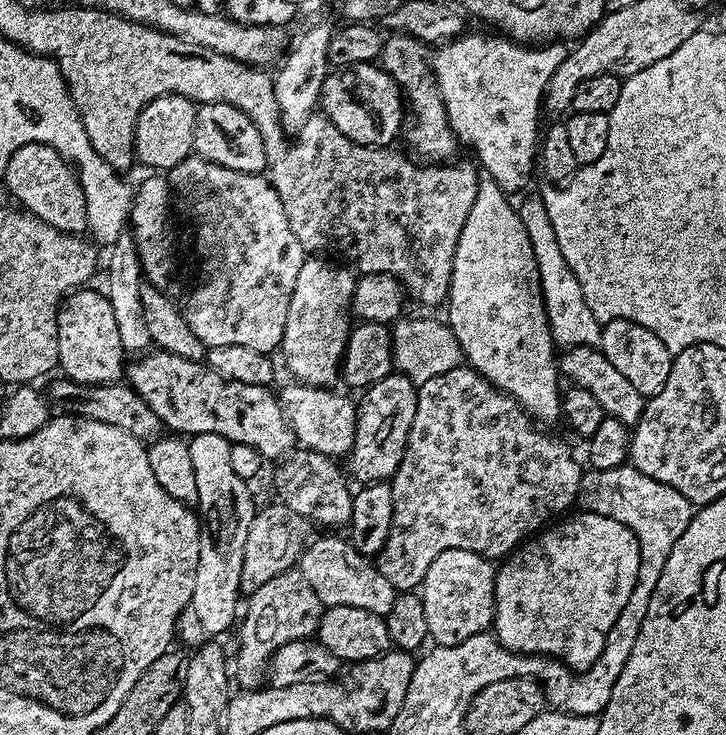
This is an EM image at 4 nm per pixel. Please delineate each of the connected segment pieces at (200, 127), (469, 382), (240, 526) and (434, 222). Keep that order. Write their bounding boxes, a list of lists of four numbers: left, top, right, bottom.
[[192,104,269,173],[374,367,582,590],[187,434,258,638],[270,114,482,305]]

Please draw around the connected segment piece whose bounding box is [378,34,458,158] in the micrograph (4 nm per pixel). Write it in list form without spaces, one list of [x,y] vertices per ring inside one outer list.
[[[392,34],[383,41],[378,57],[378,64],[383,71],[395,80],[400,88],[401,93],[406,97],[407,103],[410,105],[410,112],[416,115],[416,121],[412,124],[412,129],[408,132],[408,140],[412,143],[411,151],[413,153],[421,152],[424,158],[452,158],[457,155],[458,141],[456,133],[452,131],[452,127],[448,125],[448,116],[444,112],[444,103],[440,98],[440,92],[436,89],[436,80],[432,77],[432,66],[430,63],[430,52],[423,40],[416,40],[413,36],[405,36],[403,34]]]

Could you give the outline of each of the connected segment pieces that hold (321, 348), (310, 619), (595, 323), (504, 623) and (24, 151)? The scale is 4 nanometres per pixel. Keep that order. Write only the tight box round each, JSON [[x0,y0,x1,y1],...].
[[280,256,356,387],[234,570,322,690],[518,199,602,346],[494,511,640,670],[4,144,87,235]]

